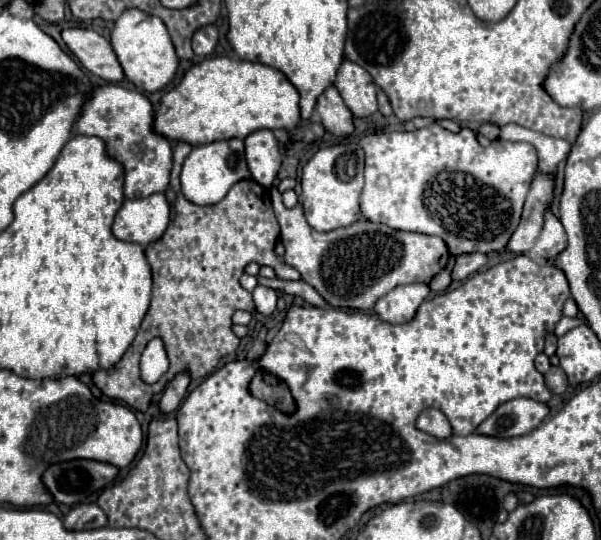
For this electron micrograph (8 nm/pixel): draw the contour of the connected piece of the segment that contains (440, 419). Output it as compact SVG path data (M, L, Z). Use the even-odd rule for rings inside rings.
M425 409L417 417L417 429L425 431L425 433L437 437L437 439L447 439L453 433L447 417L439 409Z

